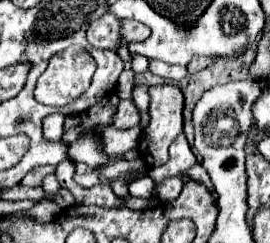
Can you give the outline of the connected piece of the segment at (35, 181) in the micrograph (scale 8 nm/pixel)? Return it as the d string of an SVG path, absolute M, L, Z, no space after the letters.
M34 167L22 181L20 185L28 185L28 187L40 187L42 185L42 179L50 173L54 173L56 169L50 169L50 167Z

